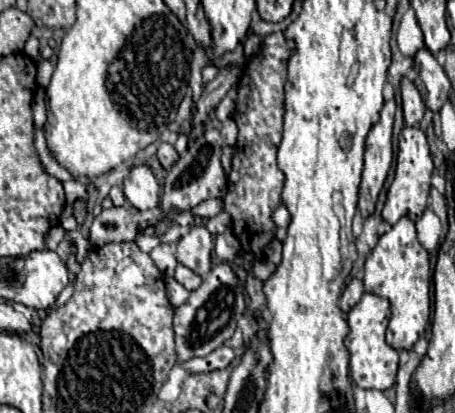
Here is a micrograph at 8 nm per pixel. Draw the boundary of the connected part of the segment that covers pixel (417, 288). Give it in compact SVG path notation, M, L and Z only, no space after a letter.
M400 218L370 252L364 264L364 288L380 298L386 298L392 308L386 342L394 350L410 350L424 334L430 318L430 260L428 252L416 238L416 226L410 218Z

